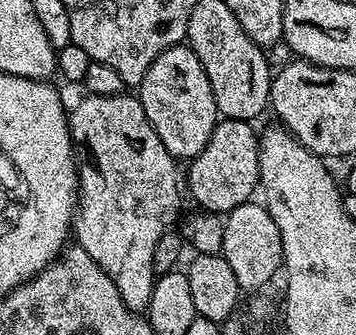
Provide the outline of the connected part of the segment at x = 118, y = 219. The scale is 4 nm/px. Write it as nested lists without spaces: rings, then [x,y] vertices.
[[[128,92],[119,95],[95,95],[91,93],[82,96],[82,101],[74,109],[72,106],[68,110],[69,133],[73,137],[73,147],[77,158],[77,188],[79,190],[72,232],[75,234],[76,244],[81,245],[83,251],[87,251],[87,255],[91,255],[91,259],[95,259],[95,263],[99,263],[99,267],[103,267],[103,271],[111,279],[111,283],[115,283],[115,287],[119,287],[119,295],[123,295],[123,303],[127,303],[127,307],[131,311],[144,314],[151,303],[151,291],[155,280],[152,271],[152,255],[156,251],[159,239],[178,224],[179,214],[177,215],[177,212],[181,209],[183,189],[182,186],[181,189],[177,186],[178,162],[169,154],[167,147],[163,147],[163,139],[159,139],[159,135],[155,135],[155,127],[151,127],[151,123],[147,119],[147,111],[143,111],[140,96],[129,96]]]

